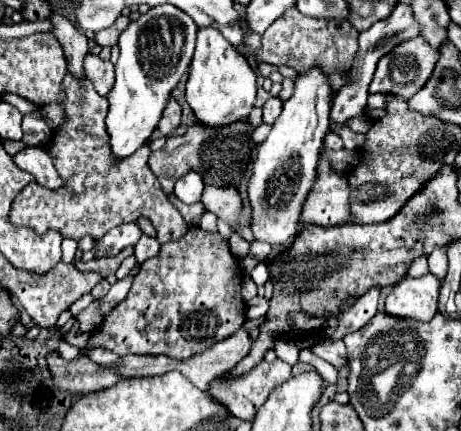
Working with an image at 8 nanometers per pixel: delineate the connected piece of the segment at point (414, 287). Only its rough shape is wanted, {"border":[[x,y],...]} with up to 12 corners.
{"border":[[405,276],[387,296],[391,316],[429,322],[441,280]]}

